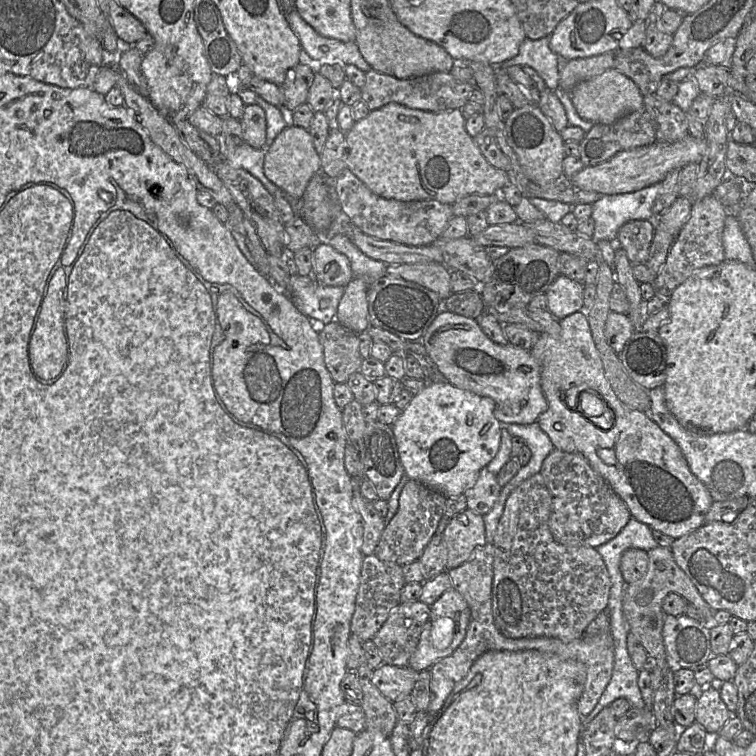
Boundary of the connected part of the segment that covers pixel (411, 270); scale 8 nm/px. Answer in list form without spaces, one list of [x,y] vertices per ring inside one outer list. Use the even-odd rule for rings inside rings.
[[[443,263],[389,264],[385,275],[417,283],[435,292],[442,301],[453,293],[451,270]]]

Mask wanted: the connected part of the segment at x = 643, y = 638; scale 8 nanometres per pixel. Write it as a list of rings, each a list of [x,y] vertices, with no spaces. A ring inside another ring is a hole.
[[[657,546],[648,551],[649,564],[646,574],[639,580],[627,584],[623,595],[623,612],[629,631],[639,639],[650,661],[668,661],[663,639],[665,613],[662,603],[669,593],[681,595],[688,603],[698,609],[704,622],[710,624],[714,611],[703,599],[696,586],[677,565],[670,548]]]

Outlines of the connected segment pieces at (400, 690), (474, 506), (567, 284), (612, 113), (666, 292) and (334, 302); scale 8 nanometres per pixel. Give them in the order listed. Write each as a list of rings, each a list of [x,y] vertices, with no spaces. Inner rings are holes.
[[[382,664],[373,671],[373,684],[392,703],[411,695],[419,672],[406,667]]]
[[[487,467],[483,468],[473,485],[463,493],[467,499],[467,508],[480,515],[486,515],[495,506],[501,490],[497,475]]]
[[[559,275],[548,289],[548,310],[552,315],[561,320],[584,308],[585,285]]]
[[[615,69],[579,82],[570,90],[570,97],[579,116],[593,124],[612,124],[626,114],[644,109],[644,96],[637,85]]]
[[[712,194],[693,203],[688,221],[672,244],[666,262],[653,282],[656,294],[670,297],[672,292],[700,268],[719,265],[725,260],[722,235],[728,210]]]
[[[298,274],[289,276],[287,285],[287,295],[290,297],[296,308],[306,315],[315,325],[328,324],[336,320],[339,302],[344,294],[345,287],[343,286],[327,286],[320,284],[311,276],[300,276]],[[327,298],[330,300],[330,305],[327,309],[320,309],[319,302]]]

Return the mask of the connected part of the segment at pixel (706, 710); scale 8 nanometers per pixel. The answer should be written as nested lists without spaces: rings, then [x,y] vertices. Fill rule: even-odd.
[[[717,683],[697,691],[695,722],[710,736],[719,736],[719,731],[731,718],[732,713],[721,698]]]

